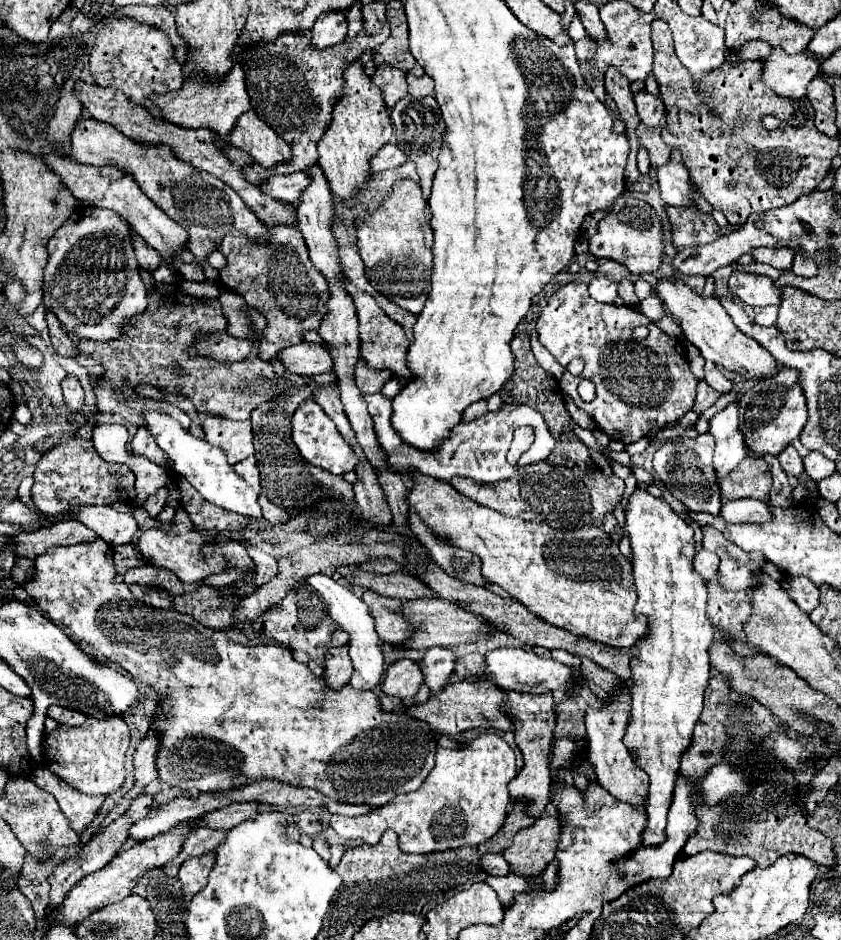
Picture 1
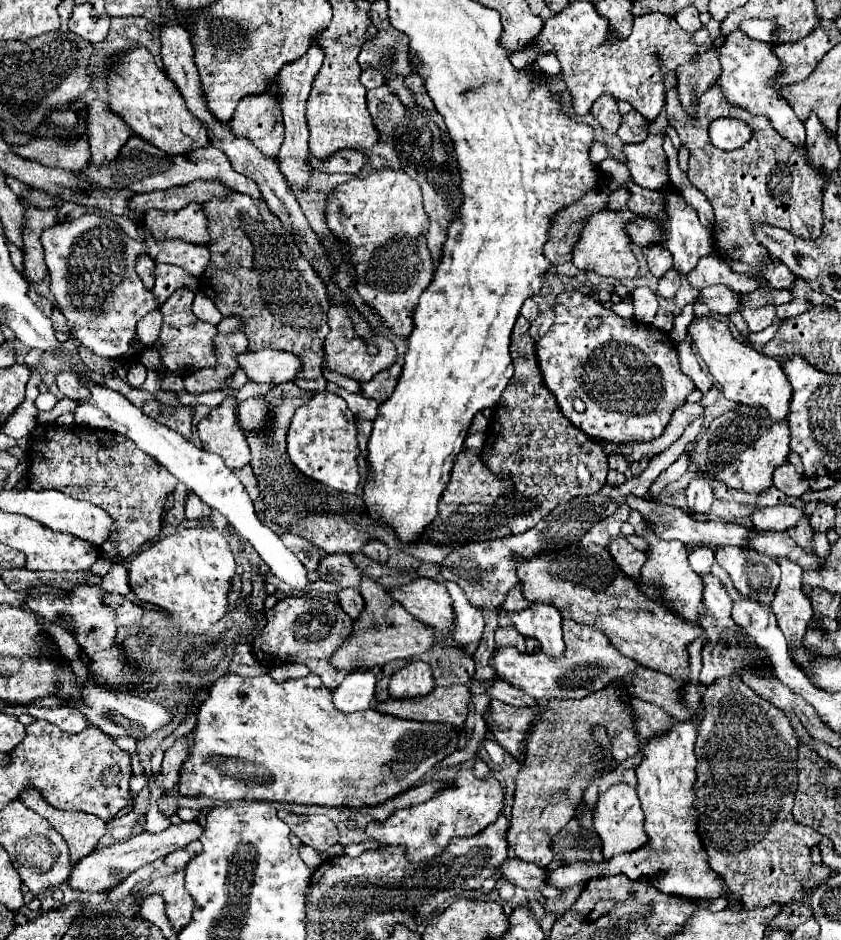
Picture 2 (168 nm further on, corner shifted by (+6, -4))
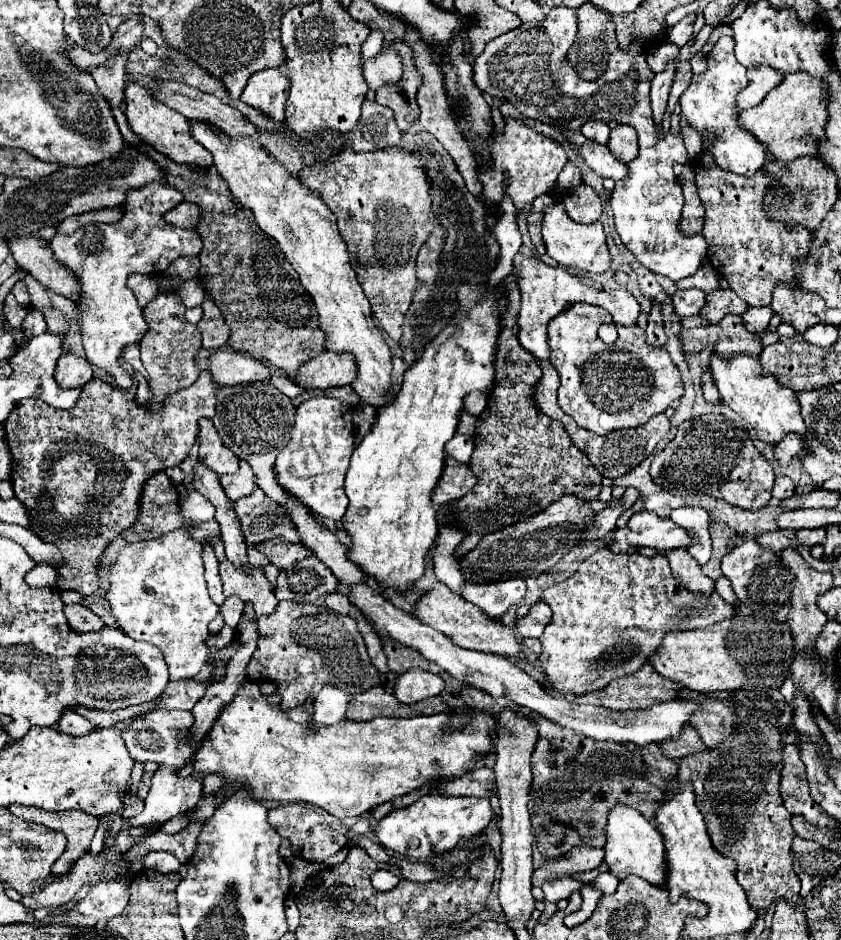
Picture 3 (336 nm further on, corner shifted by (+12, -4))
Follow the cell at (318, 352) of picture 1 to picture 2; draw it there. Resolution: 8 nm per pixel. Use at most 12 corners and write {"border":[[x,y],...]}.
{"border":[[270,348],[238,354],[258,384],[290,382],[302,368],[294,354]]}

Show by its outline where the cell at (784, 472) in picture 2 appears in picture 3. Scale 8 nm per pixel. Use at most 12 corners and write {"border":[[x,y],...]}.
{"border":[[776,476],[772,498],[794,496],[794,482],[788,476]]}

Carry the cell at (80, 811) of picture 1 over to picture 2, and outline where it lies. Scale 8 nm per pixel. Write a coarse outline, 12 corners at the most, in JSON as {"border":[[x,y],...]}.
{"border":[[40,792],[20,800],[64,836],[72,862],[90,854],[106,832],[94,814],[56,810]]}

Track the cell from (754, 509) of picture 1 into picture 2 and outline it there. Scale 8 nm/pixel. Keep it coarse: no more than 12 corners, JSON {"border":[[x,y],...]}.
{"border":[[796,506],[756,510],[756,530],[782,532],[806,514]]}

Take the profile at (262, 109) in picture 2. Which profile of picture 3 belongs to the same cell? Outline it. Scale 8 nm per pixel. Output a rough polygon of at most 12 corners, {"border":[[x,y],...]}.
{"border":[[254,74],[240,100],[270,120],[286,120],[288,78]]}

